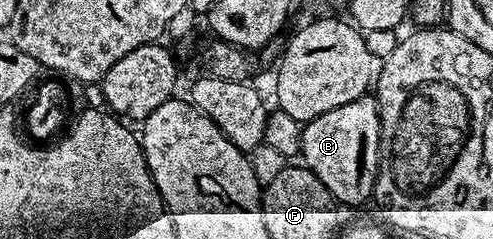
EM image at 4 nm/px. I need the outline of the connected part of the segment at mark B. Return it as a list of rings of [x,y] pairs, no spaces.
[[[374,96],[358,97],[353,103],[333,107],[333,111],[306,122],[301,161],[344,206],[370,202],[379,174],[379,108]]]

